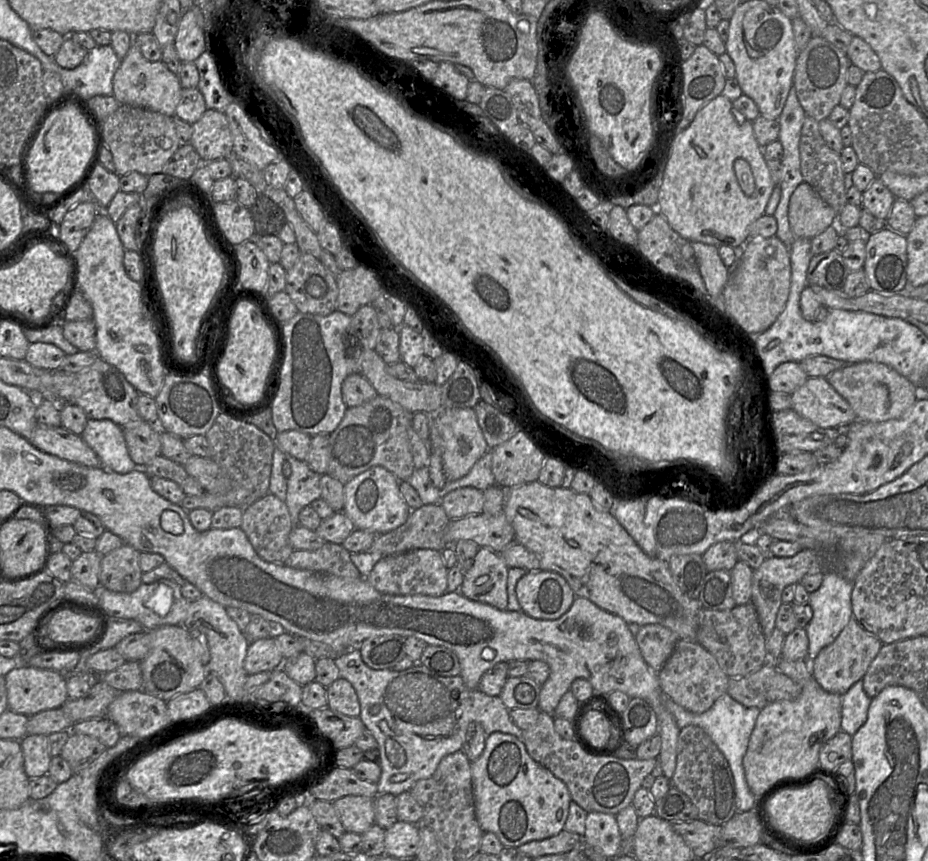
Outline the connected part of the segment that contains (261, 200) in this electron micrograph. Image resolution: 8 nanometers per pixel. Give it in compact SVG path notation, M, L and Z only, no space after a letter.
M258 194L255 203L248 208L254 221L256 236L277 236L286 224L283 210L269 197Z

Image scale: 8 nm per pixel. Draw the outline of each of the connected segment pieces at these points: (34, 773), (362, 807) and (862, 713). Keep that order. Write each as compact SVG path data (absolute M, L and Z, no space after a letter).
M27 734L20 740L27 776L37 778L48 773L51 755L47 735Z
M348 795L332 802L345 832L361 835L375 824L374 799Z
M862 679L842 695L841 730L853 736L866 722L872 699L864 691Z

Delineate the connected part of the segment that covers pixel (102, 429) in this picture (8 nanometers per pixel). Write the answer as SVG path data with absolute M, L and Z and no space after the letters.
M88 419L80 436L96 453L103 468L118 474L138 468L128 453L123 428L111 420Z

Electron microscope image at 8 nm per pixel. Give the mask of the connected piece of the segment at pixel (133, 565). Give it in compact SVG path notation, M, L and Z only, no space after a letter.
M128 544L102 556L99 583L104 588L118 593L134 592L142 584L139 565L140 552Z

